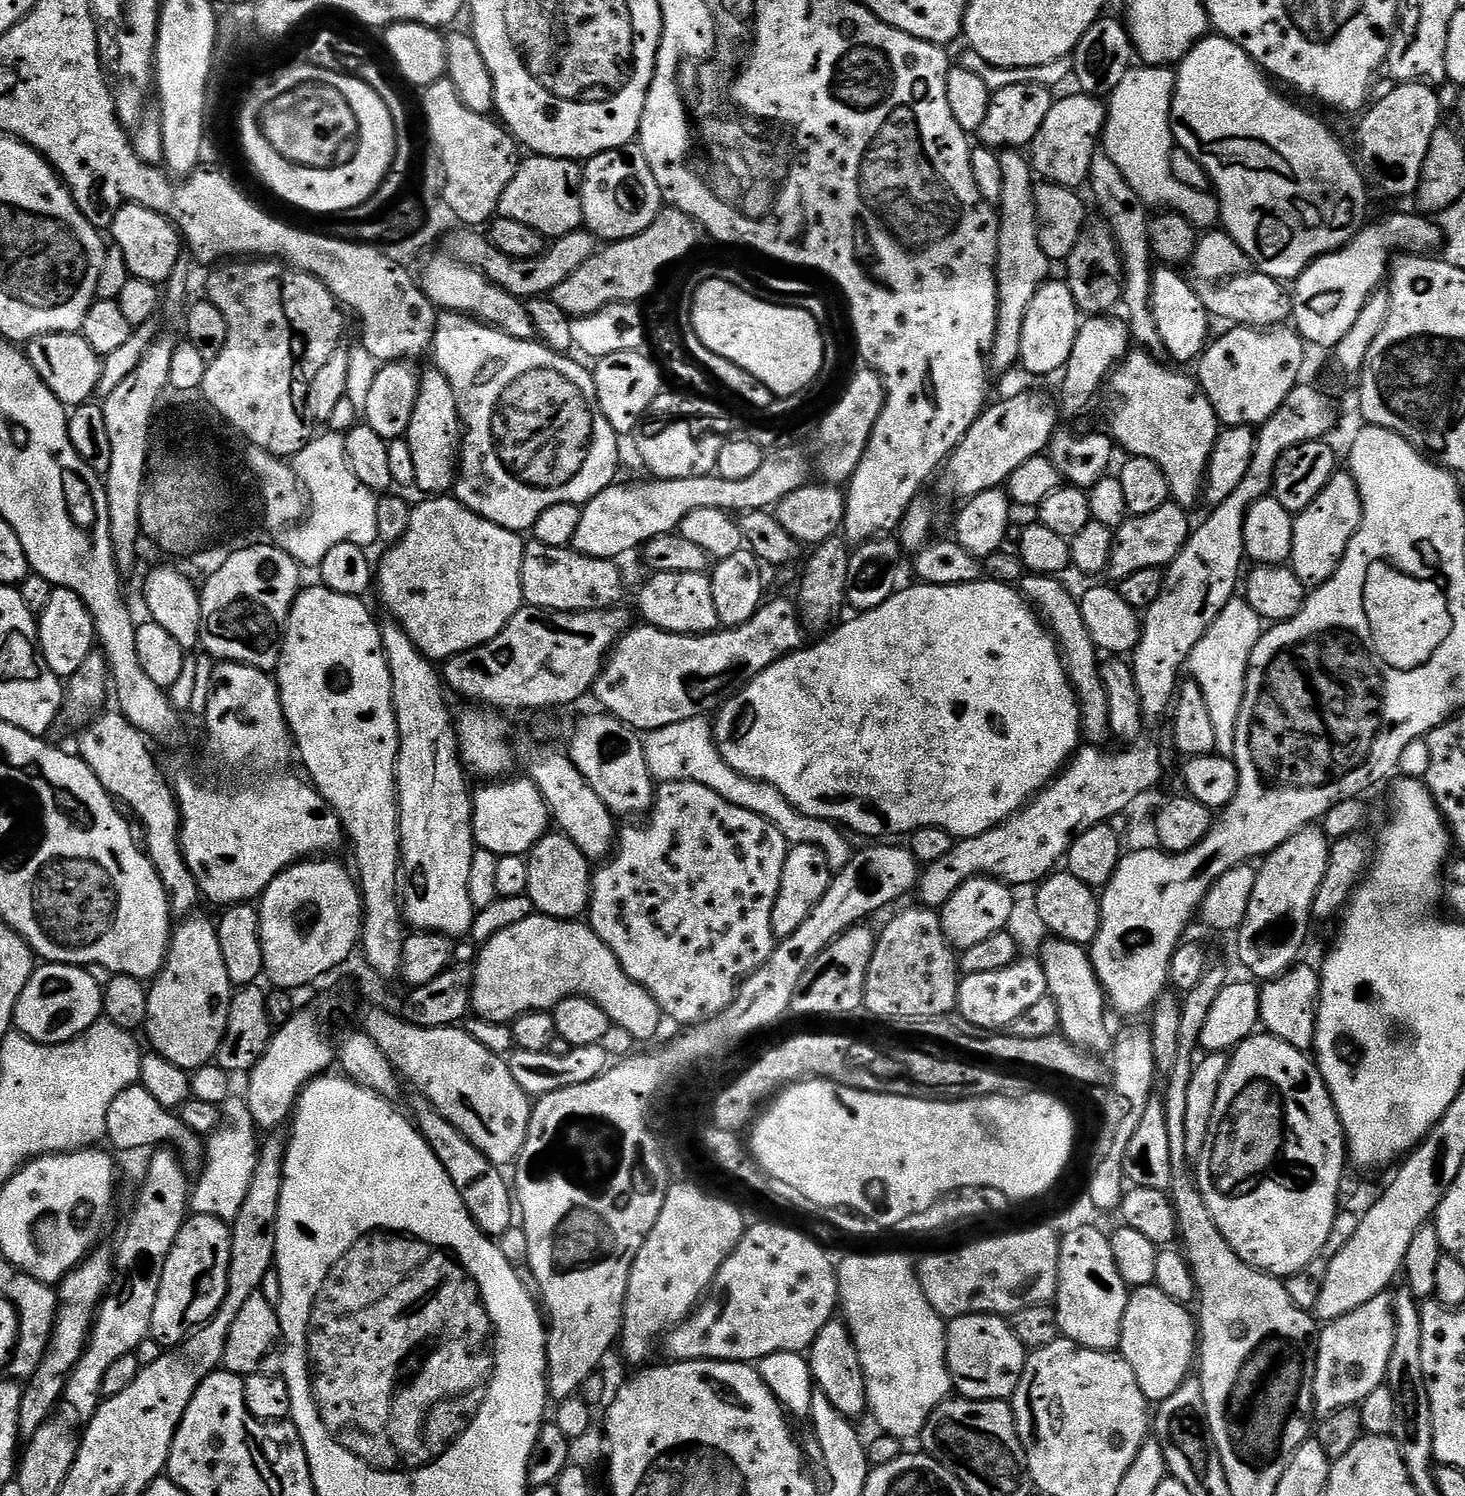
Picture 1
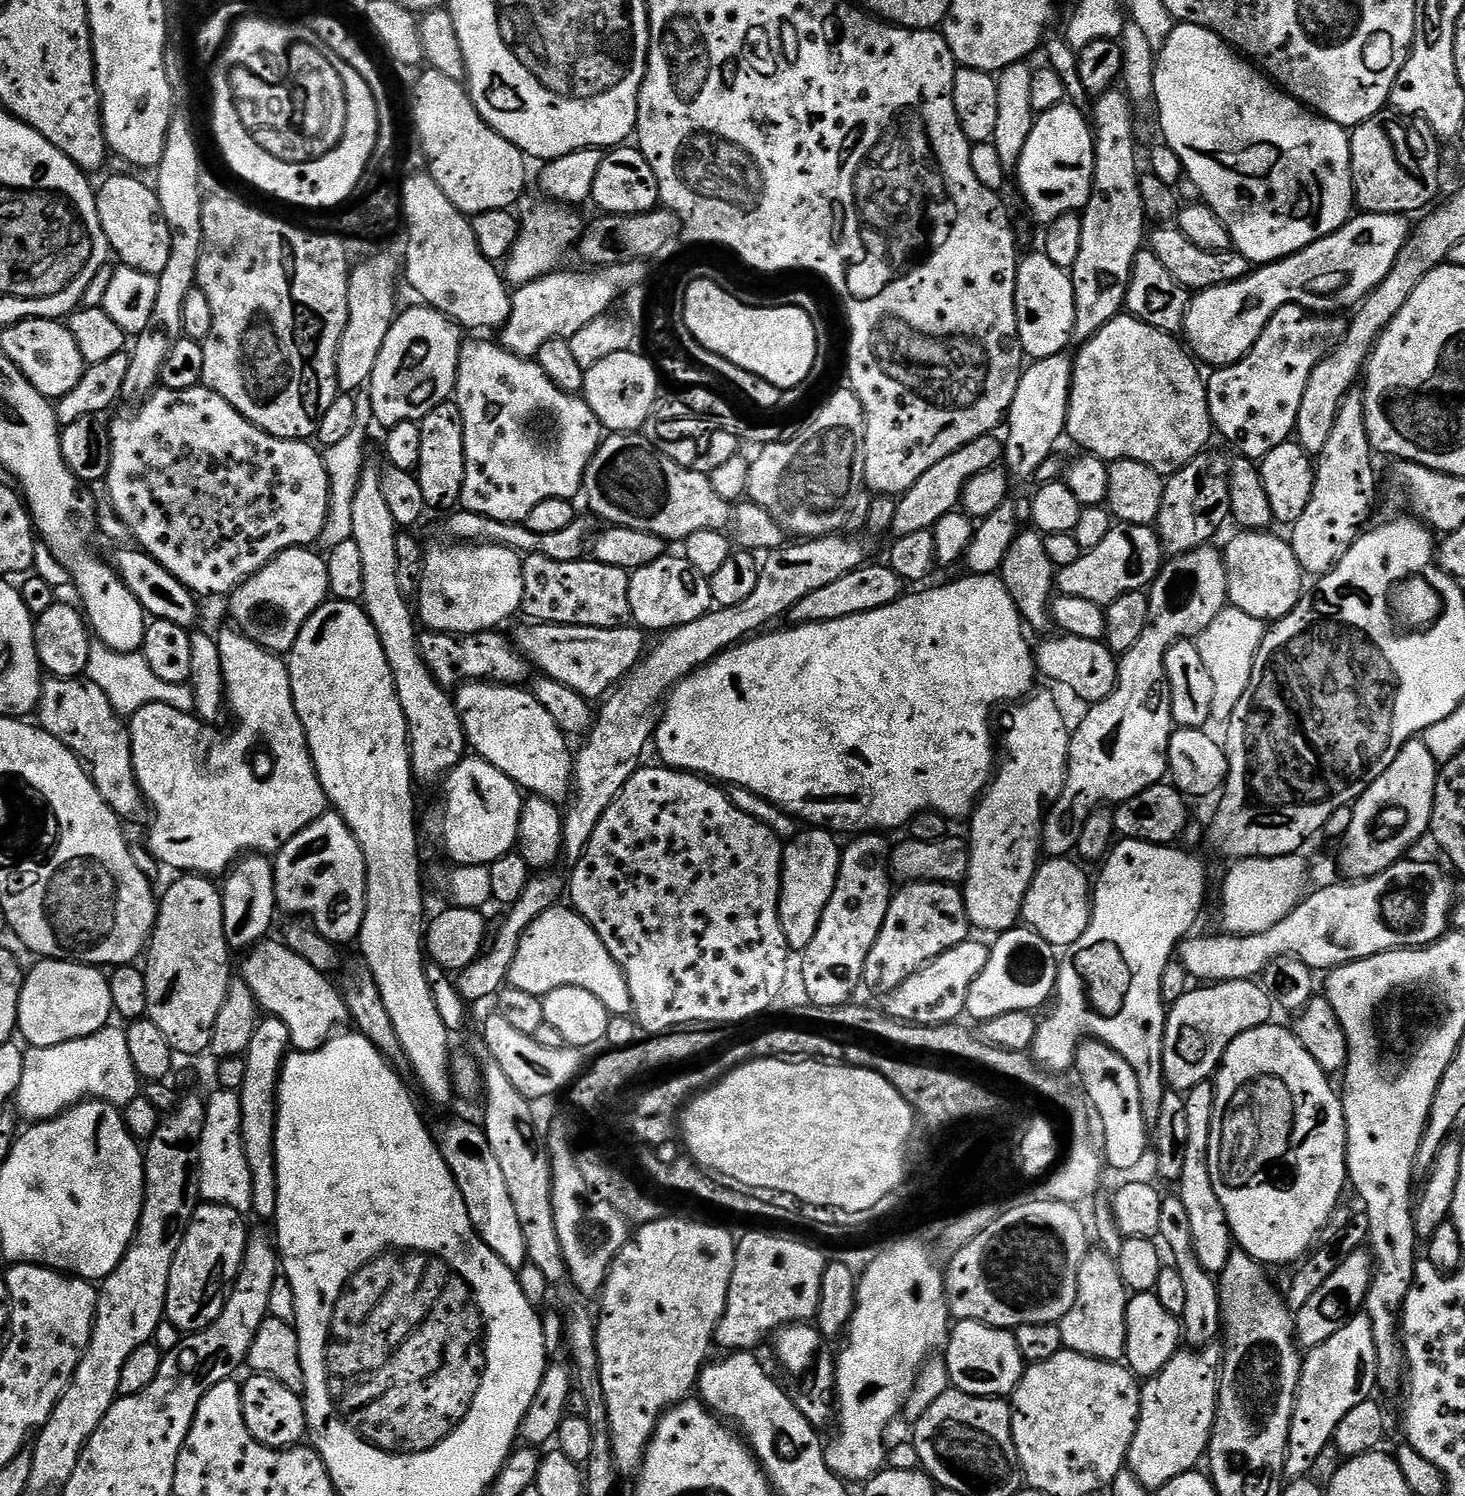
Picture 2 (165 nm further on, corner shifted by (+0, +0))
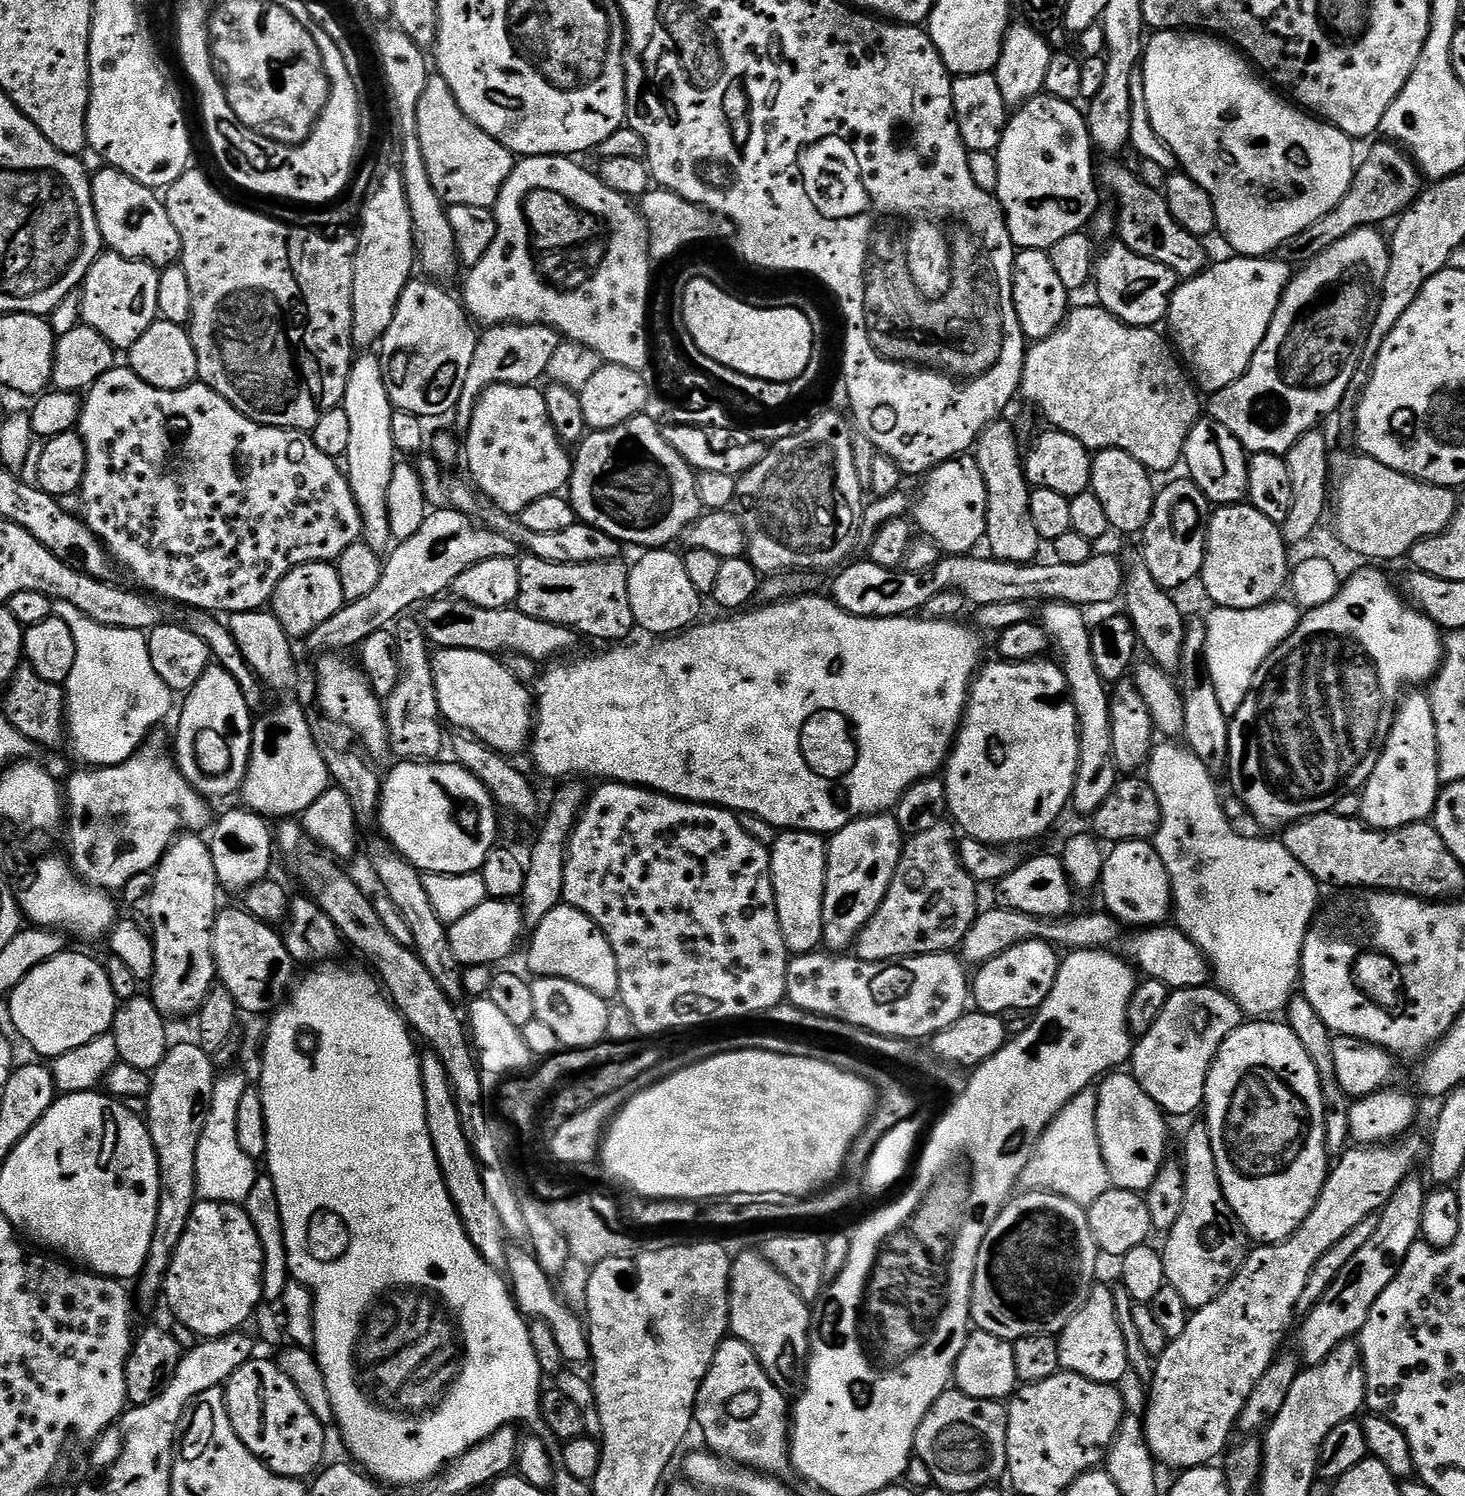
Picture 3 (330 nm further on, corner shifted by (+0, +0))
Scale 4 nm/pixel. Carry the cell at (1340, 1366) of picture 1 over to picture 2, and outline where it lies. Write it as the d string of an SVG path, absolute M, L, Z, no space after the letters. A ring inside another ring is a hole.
M1358 1314L1334 1338L1326 1338L1317 1348L1303 1357L1300 1385L1296 1395L1294 1414L1290 1422L1288 1453L1284 1456L1284 1475L1288 1478L1304 1478L1311 1473L1314 1458L1332 1444L1332 1435L1338 1430L1338 1422L1377 1391L1376 1355L1374 1354L1374 1330L1370 1330L1370 1318Z

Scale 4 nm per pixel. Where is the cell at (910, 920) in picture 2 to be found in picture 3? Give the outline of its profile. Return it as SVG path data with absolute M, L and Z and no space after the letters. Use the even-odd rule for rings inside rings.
M942 822L922 834L907 837L904 851L900 853L896 877L890 882L890 890L882 906L878 906L874 918L866 922L866 926L856 937L854 945L856 959L882 962L897 960L900 956L925 956L935 952L947 952L963 945L964 935L968 933L978 915L976 891L978 891L976 879L964 869L960 861L958 832L951 823Z

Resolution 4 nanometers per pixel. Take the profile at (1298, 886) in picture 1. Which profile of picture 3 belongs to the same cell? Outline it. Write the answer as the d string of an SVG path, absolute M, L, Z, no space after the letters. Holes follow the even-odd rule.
M1303 994L1293 995L1286 1009L1286 1023L1293 1034L1302 1042L1302 1050L1310 1054L1310 1062L1314 1062L1314 1070L1318 1070L1318 1078L1322 1086L1324 1099L1324 1129L1326 1130L1326 1146L1329 1157L1339 1157L1349 1143L1348 1130L1350 1126L1350 1098L1338 1084L1338 1074L1334 1071L1334 1050L1332 1046L1333 1033L1318 1018L1318 1010L1310 1006L1310 1002ZM1288 1016L1288 1017L1287 1017Z

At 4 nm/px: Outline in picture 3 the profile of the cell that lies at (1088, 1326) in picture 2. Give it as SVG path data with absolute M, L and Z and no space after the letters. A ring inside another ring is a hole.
M1097 1283L1086 1298L1086 1302L1066 1322L1056 1341L1060 1367L1065 1372L1082 1374L1082 1378L1090 1378L1090 1382L1119 1385L1124 1375L1129 1375L1128 1343L1122 1338L1122 1330L1118 1326L1118 1314L1114 1310L1114 1294L1109 1285Z

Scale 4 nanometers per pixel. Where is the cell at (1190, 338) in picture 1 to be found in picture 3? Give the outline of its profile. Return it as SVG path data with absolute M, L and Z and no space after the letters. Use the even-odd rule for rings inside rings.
M1112 243L1101 256L1099 253L1094 264L1094 288L1096 284L1099 307L1131 328L1159 325L1159 320L1161 323L1167 317L1172 295L1176 293L1178 278L1174 270L1162 266L1162 262L1150 262L1150 258L1142 258L1142 254L1134 254L1134 250L1122 243Z

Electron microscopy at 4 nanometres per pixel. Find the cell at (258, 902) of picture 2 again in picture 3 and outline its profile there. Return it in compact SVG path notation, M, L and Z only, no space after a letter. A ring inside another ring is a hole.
M237 806L232 808L220 821L215 821L211 829L210 847L214 858L214 870L221 889L243 894L260 880L269 879L272 868L272 848L274 852L274 832L269 821L257 812Z

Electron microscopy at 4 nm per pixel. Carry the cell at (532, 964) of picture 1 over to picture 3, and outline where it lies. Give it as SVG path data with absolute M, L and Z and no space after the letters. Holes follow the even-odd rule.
M566 903L560 907L550 910L546 918L542 918L540 924L531 929L532 941L528 944L528 968L533 977L539 978L566 978L570 982L578 982L578 986L586 986L598 998L609 1002L615 1001L620 994L620 983L618 982L618 958L614 958L614 950L610 942L602 934L602 930L582 910L572 908Z

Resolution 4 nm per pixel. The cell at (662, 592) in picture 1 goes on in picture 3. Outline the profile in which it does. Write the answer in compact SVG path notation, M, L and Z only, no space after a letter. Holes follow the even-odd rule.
M667 547L654 548L643 553L636 565L628 568L630 610L634 610L636 628L653 632L653 637L668 638L691 628L701 619L700 600L702 594L694 590L686 575L683 555L678 551L668 552Z

